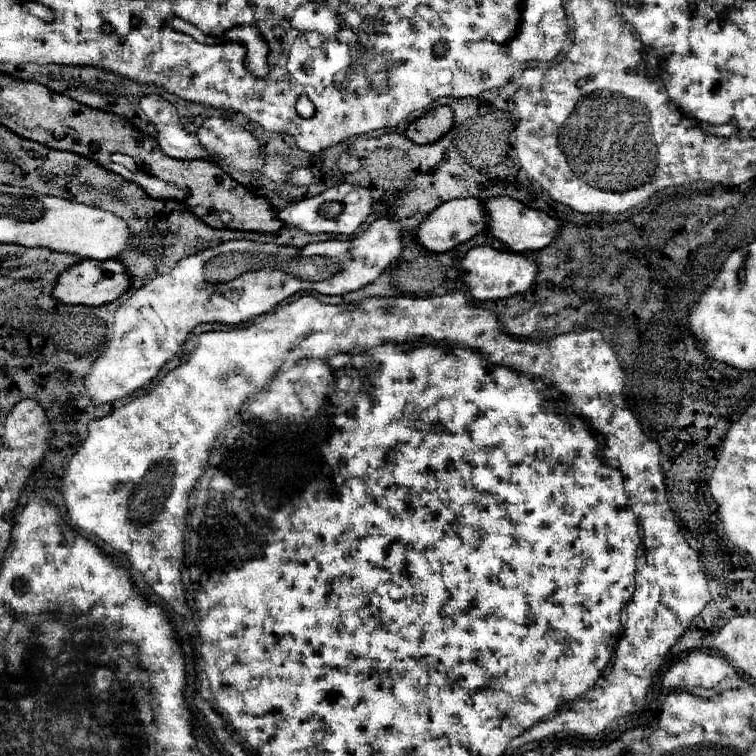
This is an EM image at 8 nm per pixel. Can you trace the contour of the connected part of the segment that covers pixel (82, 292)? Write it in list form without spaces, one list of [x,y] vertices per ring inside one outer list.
[[[80,260],[70,270],[64,270],[54,286],[54,298],[64,304],[82,304],[82,306],[104,306],[114,302],[130,288],[130,274],[120,260]]]

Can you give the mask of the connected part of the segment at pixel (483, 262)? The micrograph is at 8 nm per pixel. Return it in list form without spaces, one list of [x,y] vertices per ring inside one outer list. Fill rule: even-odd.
[[[490,246],[472,248],[462,260],[462,280],[468,284],[472,298],[476,300],[498,300],[514,294],[522,294],[530,290],[534,284],[534,276],[538,272],[538,264],[528,254],[514,254],[508,250],[494,250]]]

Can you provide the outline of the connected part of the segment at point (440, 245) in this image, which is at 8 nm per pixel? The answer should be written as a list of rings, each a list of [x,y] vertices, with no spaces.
[[[460,198],[448,200],[438,206],[422,224],[420,224],[420,244],[430,252],[448,252],[458,244],[470,240],[478,232],[482,232],[488,224],[488,212],[484,212],[484,204],[478,198]]]

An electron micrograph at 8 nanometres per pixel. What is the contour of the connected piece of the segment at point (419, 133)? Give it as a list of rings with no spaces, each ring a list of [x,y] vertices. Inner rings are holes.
[[[438,106],[418,120],[414,120],[406,128],[406,138],[410,138],[414,144],[432,144],[440,140],[448,130],[452,128],[452,110],[450,106]]]

